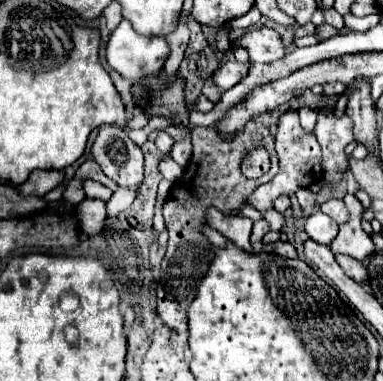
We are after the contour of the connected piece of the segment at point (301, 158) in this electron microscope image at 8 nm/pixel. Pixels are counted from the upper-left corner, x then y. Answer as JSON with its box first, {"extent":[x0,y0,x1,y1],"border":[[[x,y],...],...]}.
{"extent":[246,111,324,232],"border":[[[288,111],[288,113],[280,115],[274,139],[276,139],[276,153],[280,159],[280,171],[266,185],[258,185],[252,191],[252,195],[246,199],[246,203],[256,207],[262,213],[262,217],[268,222],[272,231],[279,232],[285,223],[285,218],[274,209],[274,201],[280,195],[292,195],[300,187],[310,187],[310,185],[322,181],[324,171],[322,171],[322,153],[320,153],[320,145],[316,141],[316,135],[312,131],[308,133],[302,129],[296,111]]]}

